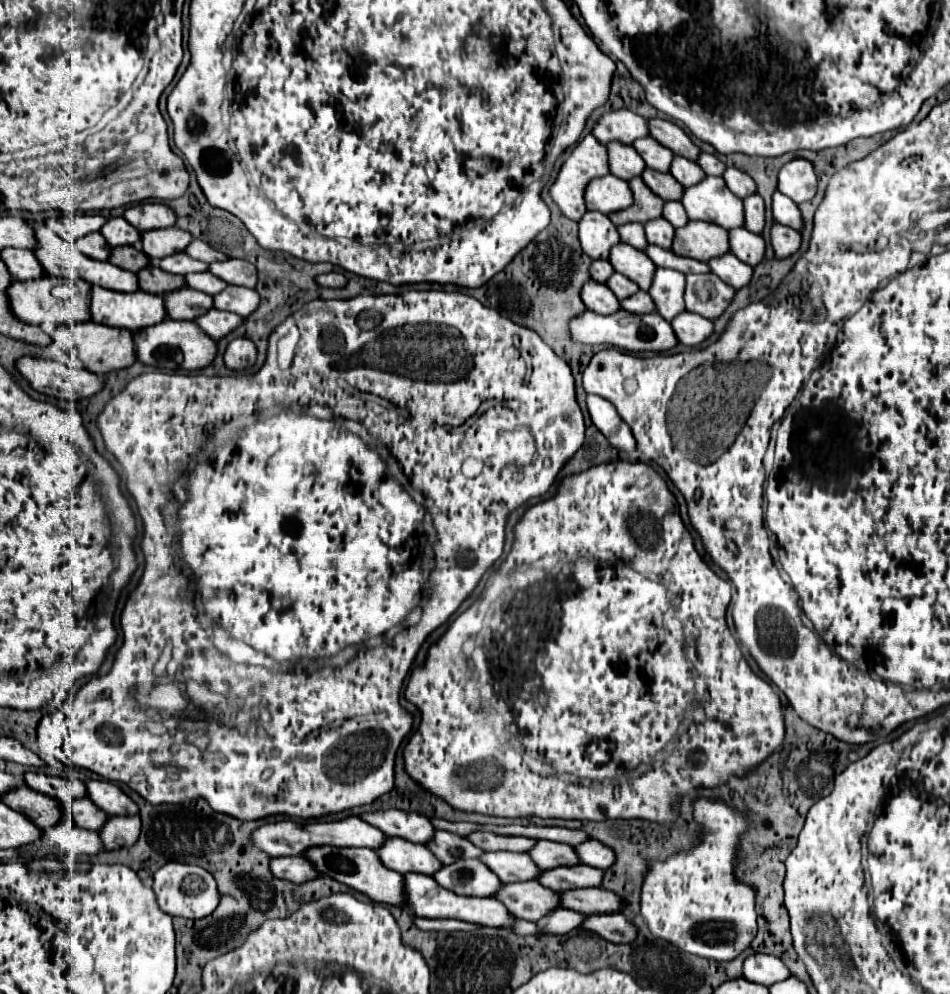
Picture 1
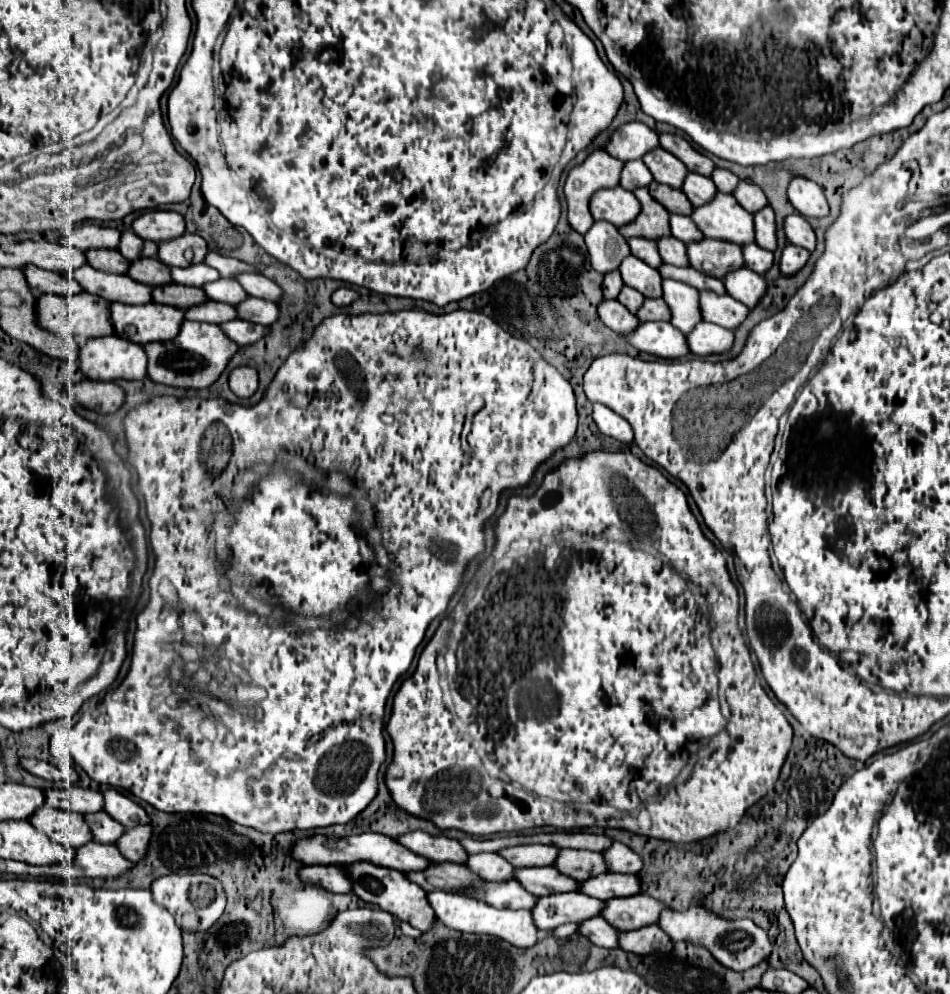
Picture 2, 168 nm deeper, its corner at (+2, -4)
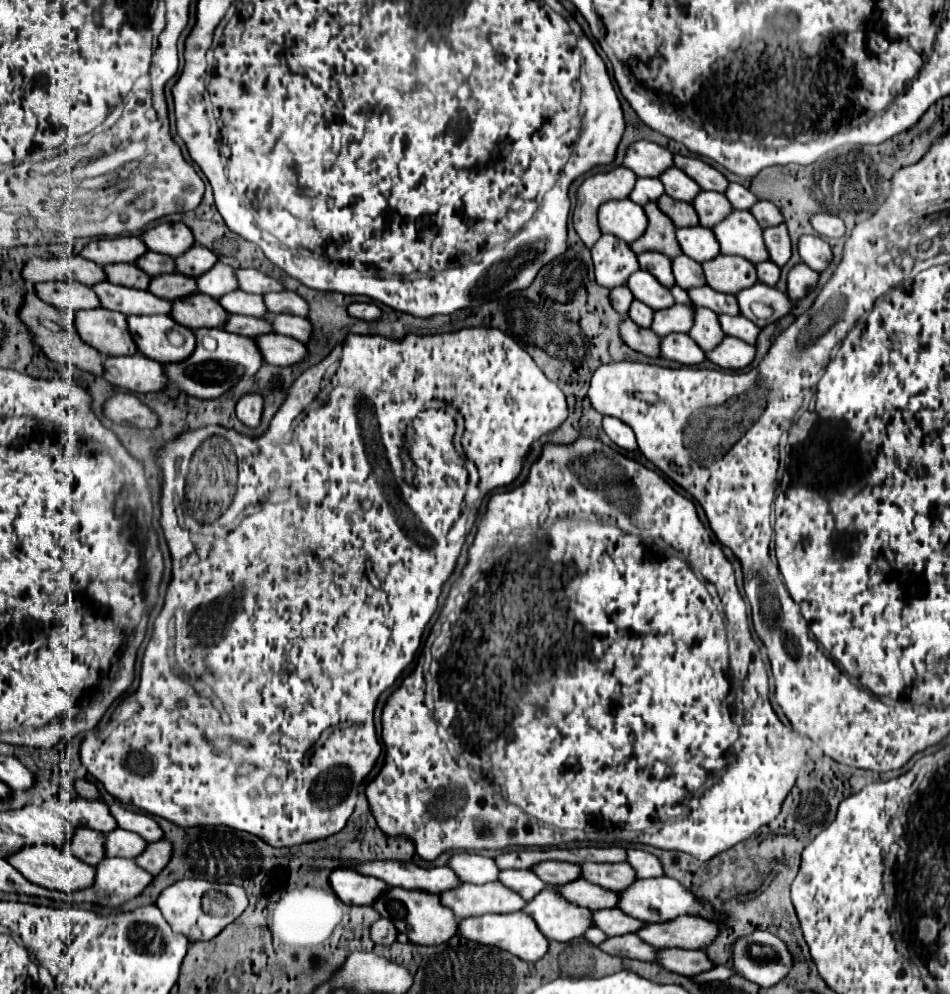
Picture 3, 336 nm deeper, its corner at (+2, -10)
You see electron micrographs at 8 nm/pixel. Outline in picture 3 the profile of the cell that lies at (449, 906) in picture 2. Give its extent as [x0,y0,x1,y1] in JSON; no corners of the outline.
[460,912,548,962]

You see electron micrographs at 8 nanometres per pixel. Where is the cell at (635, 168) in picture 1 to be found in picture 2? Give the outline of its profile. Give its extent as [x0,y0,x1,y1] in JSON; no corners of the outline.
[620,162,652,190]

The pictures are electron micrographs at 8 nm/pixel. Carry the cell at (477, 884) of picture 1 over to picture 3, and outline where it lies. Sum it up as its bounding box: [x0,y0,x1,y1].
[524,886,594,942]

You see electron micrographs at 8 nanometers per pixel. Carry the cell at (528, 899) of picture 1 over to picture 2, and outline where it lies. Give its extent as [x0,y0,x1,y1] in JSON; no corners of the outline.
[532,892,604,932]

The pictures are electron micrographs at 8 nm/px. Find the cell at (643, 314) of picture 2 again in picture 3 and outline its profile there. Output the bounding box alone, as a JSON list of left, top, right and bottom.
[652,304,692,338]

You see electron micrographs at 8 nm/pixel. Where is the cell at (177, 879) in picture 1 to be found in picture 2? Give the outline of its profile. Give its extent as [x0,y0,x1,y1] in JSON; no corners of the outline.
[150,874,226,932]

